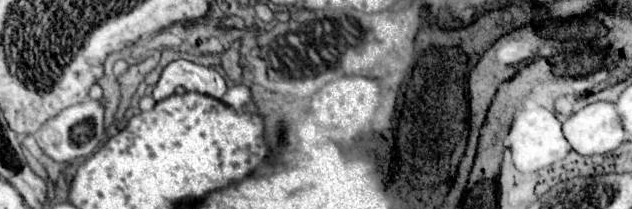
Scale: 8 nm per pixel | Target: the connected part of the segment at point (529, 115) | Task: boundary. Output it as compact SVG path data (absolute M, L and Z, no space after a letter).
M544 107L520 109L516 113L512 129L508 133L508 145L512 149L514 165L522 173L532 173L542 167L548 167L554 161L568 155L568 151L570 151L570 145L566 141L566 137L562 135L562 123L560 123L558 115L550 109L544 109Z

